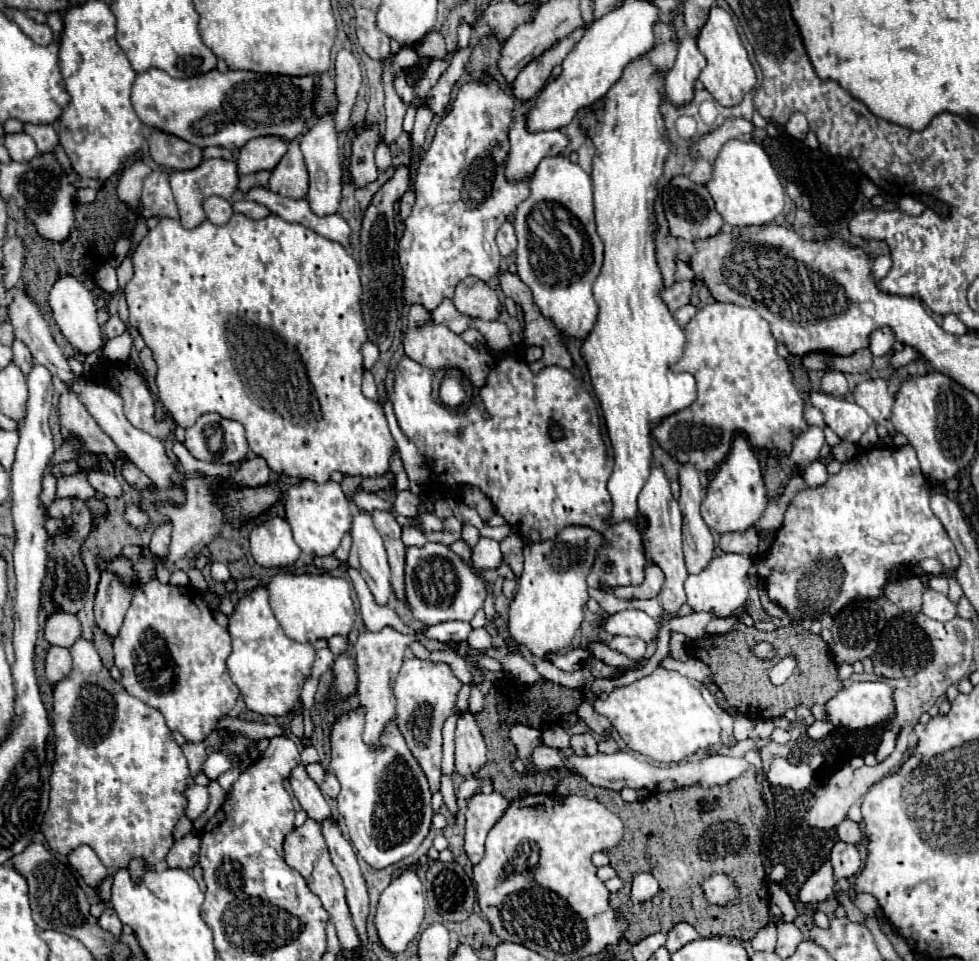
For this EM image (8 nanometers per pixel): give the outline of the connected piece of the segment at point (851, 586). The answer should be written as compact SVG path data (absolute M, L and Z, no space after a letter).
M909 444L897 450L887 446L871 448L867 454L845 462L841 472L829 476L823 486L797 492L775 536L775 546L771 546L765 558L755 558L759 576L767 582L769 598L783 606L791 620L803 622L805 618L821 618L825 614L835 616L847 602L857 596L881 596L885 572L891 566L915 564L923 558L937 558L941 560L945 574L957 570L959 556L943 524L929 508L929 496L931 492L927 480L923 478L917 454Z

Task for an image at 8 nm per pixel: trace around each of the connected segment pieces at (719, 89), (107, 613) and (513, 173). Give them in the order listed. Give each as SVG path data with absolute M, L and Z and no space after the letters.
M719 6L711 8L705 26L697 34L697 46L703 52L703 56L707 58L707 66L699 74L699 80L703 82L705 90L709 90L711 96L721 106L737 106L745 98L745 94L749 94L749 90L755 86L757 76L749 62L747 50L741 44L741 38L735 30L731 16L723 8L719 8Z
M101 574L97 594L95 594L95 622L103 634L113 640L123 624L123 616L127 612L131 600L133 586L123 586L117 582L113 574Z
M527 114L515 118L513 128L509 132L509 164L507 164L507 178L519 180L531 176L535 166L543 158L559 156L561 150L569 144L569 136L563 130L543 130L531 132L527 128Z

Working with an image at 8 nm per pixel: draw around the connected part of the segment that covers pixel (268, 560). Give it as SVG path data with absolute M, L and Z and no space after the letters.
M279 516L253 526L249 544L255 562L265 568L281 568L293 564L301 554L299 546L293 540L291 526L285 518Z

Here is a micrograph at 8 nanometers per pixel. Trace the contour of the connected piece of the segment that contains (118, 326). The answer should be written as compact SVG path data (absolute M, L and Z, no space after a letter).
M115 314L113 318L109 318L109 322L107 322L107 326L105 326L105 336L107 338L113 338L113 336L119 336L119 334L123 334L125 332L125 324L123 324L123 320L119 318L119 314Z

